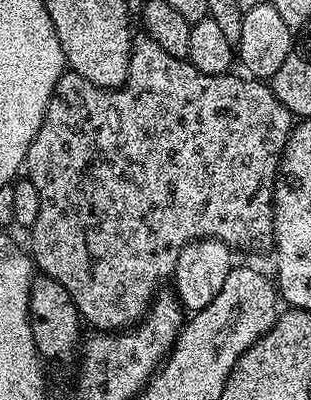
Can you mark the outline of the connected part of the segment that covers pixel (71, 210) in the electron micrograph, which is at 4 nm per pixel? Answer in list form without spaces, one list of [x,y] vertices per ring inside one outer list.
[[[146,36],[140,37],[131,48],[129,72],[121,86],[108,88],[95,86],[74,72],[65,72],[57,80],[53,96],[47,105],[41,128],[29,144],[25,163],[25,177],[41,192],[41,209],[37,220],[29,227],[31,246],[29,253],[38,273],[45,278],[55,278],[69,292],[71,302],[79,309],[80,319],[99,332],[114,332],[136,325],[151,308],[159,282],[172,277],[179,250],[197,238],[215,238],[218,242],[239,250],[263,250],[272,245],[275,229],[275,179],[279,174],[279,159],[293,129],[293,116],[281,100],[277,100],[266,81],[250,76],[238,78],[235,72],[206,74],[184,59],[177,59]]]

